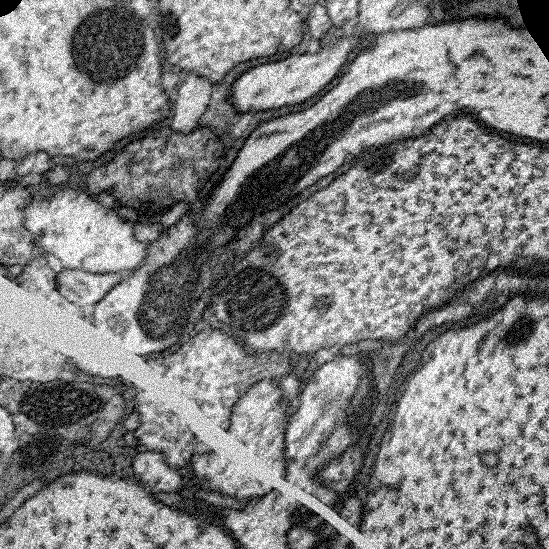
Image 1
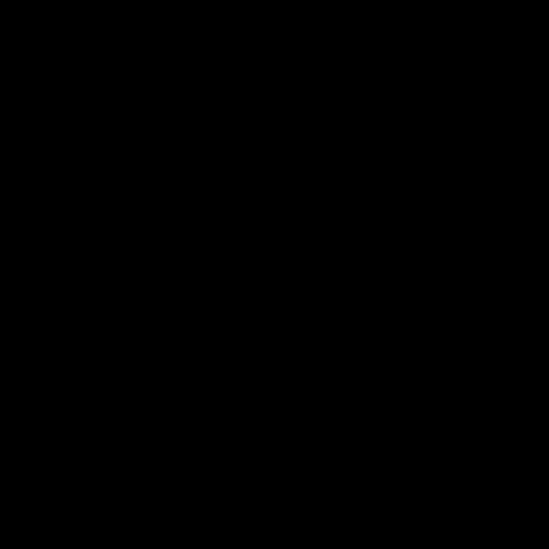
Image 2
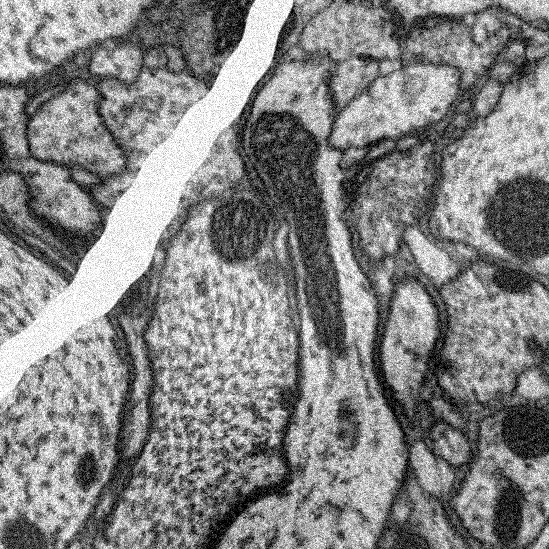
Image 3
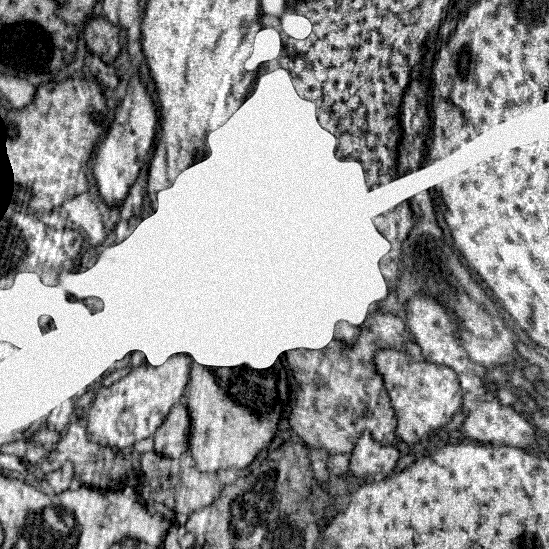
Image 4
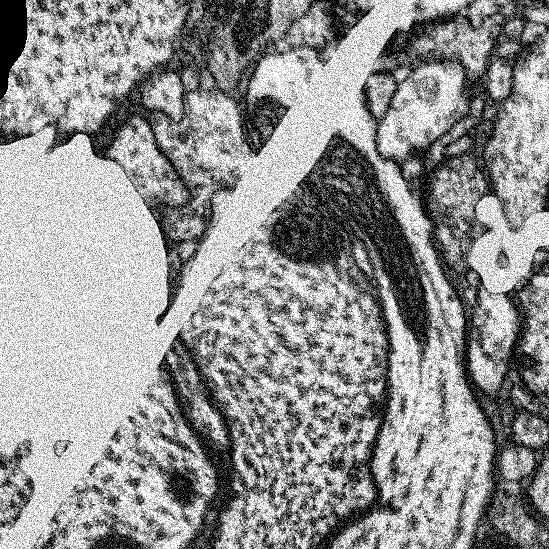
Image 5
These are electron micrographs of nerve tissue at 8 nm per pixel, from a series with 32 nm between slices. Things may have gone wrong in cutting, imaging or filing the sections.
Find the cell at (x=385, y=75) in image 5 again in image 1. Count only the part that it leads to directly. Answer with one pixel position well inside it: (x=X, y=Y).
(x=81, y=287)

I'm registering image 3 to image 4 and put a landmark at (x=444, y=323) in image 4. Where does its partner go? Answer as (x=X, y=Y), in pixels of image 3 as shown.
(x=51, y=205)

